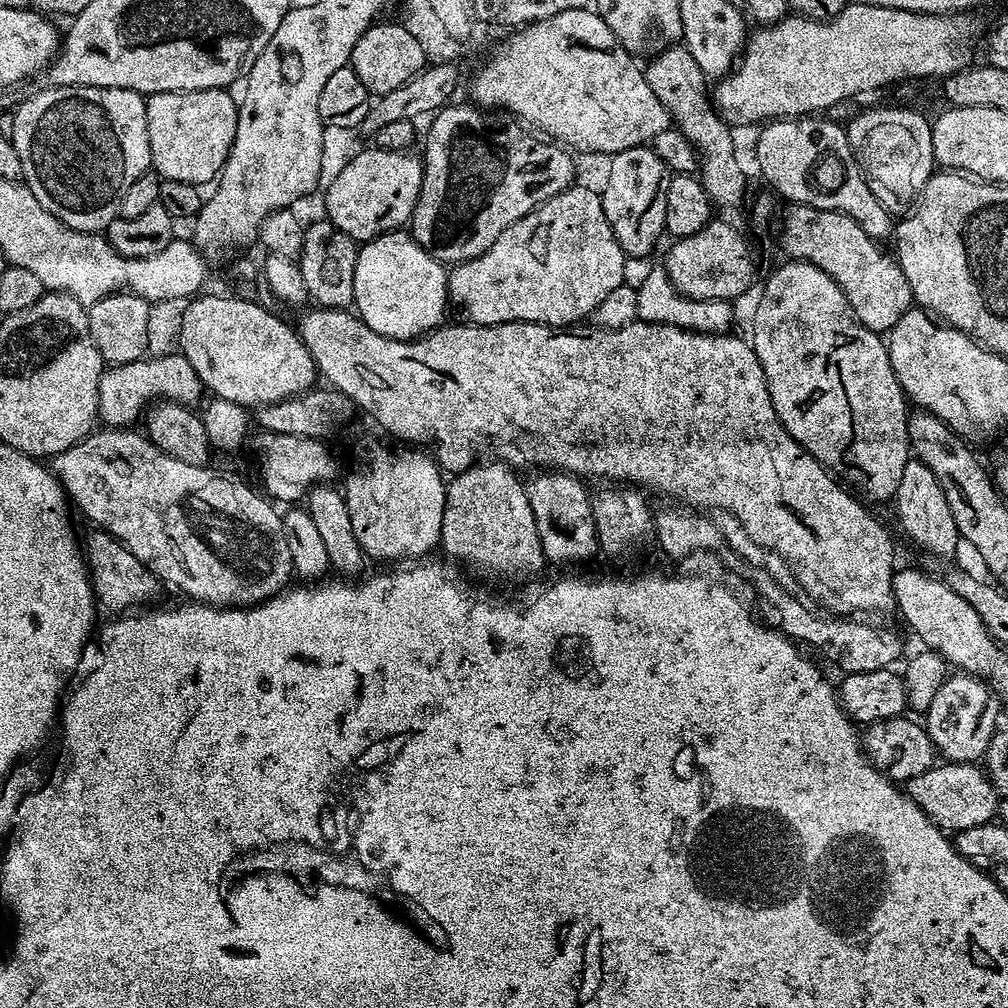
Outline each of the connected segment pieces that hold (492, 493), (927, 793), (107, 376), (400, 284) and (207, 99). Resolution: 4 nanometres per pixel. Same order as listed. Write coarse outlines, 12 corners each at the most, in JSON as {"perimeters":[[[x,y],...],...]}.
{"perimeters":[[[503,462],[447,481],[439,551],[488,576],[545,567]],[[936,762],[909,775],[909,796],[957,832],[997,815],[979,763]],[[179,351],[100,373],[96,415],[128,426],[161,398],[195,405],[202,385]],[[407,231],[359,245],[354,308],[392,340],[445,323],[448,272]],[[223,88],[147,97],[152,168],[204,186],[236,137]]]}

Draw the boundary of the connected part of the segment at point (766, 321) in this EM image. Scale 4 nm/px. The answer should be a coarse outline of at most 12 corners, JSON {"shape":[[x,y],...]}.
{"shape":[[806,260],[750,343],[782,426],[891,501],[910,404],[888,345]]}

